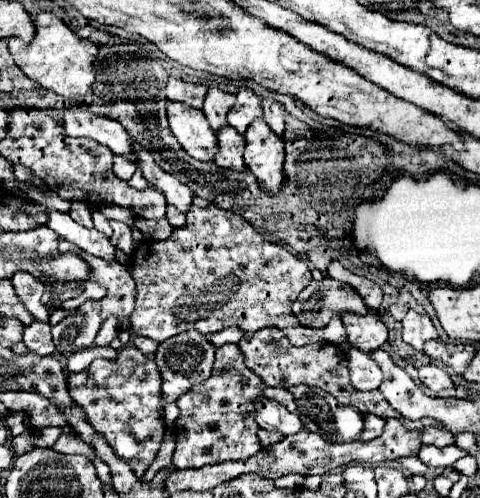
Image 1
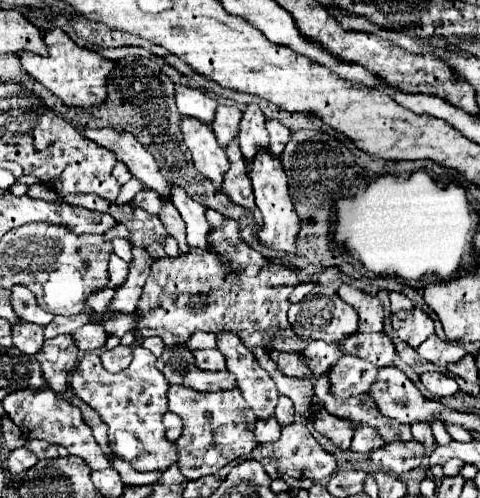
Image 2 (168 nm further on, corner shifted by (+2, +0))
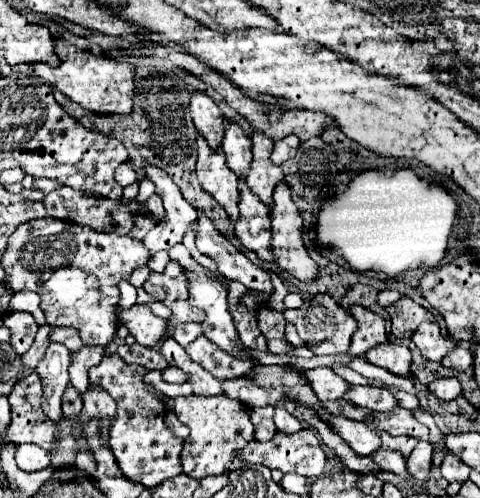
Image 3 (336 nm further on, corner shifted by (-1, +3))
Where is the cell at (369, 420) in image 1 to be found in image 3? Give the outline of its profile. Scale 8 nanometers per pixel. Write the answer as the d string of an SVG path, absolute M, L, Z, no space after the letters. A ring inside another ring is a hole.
M378 448L370 460L374 460L380 468L384 470L390 470L390 472L396 472L398 476L402 478L410 478L406 474L406 468L404 468L404 456L400 452L394 452L394 450L388 450L388 448Z

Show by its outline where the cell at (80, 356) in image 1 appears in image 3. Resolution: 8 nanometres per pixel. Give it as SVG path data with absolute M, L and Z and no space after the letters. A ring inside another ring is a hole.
M122 344L122 346L118 346L116 354L122 360L126 360L128 364L130 362L144 364L148 370L162 370L162 368L168 366L168 362L158 354L158 348L156 346L148 348L148 346L140 346L140 344L132 344L132 346Z

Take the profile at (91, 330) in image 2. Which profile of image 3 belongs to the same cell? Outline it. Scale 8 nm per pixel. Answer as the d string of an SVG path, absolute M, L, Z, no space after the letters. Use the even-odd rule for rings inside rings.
M72 326L52 330L50 340L52 340L52 342L60 342L60 344L64 344L64 346L66 346L68 350L72 350L72 352L78 352L78 350L84 346L84 342L80 340L76 328L72 328Z

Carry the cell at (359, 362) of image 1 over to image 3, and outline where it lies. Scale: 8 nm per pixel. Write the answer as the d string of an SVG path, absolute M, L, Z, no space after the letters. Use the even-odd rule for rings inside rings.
M314 368L306 372L314 394L326 402L326 400L338 400L344 398L344 394L352 388L350 382L346 382L342 376L338 376L332 368Z

